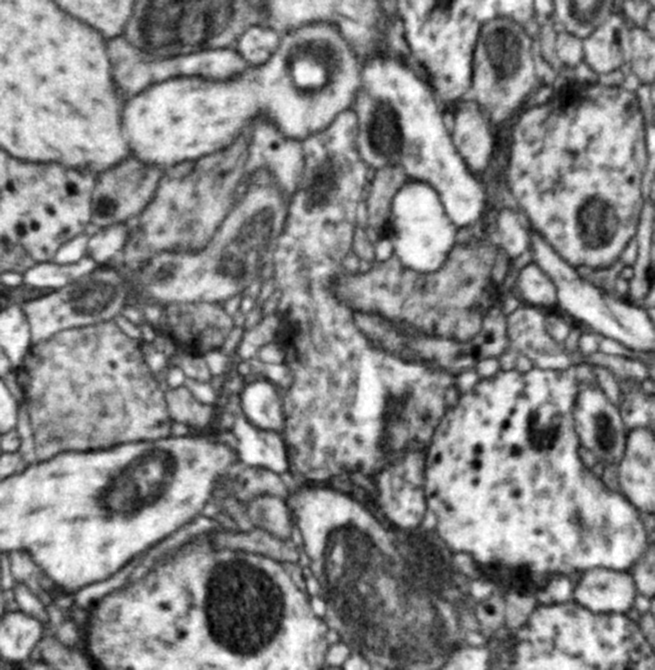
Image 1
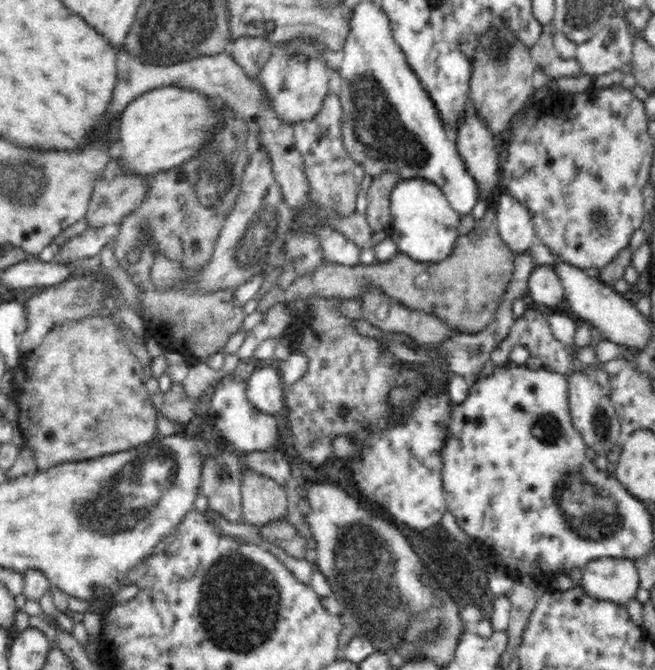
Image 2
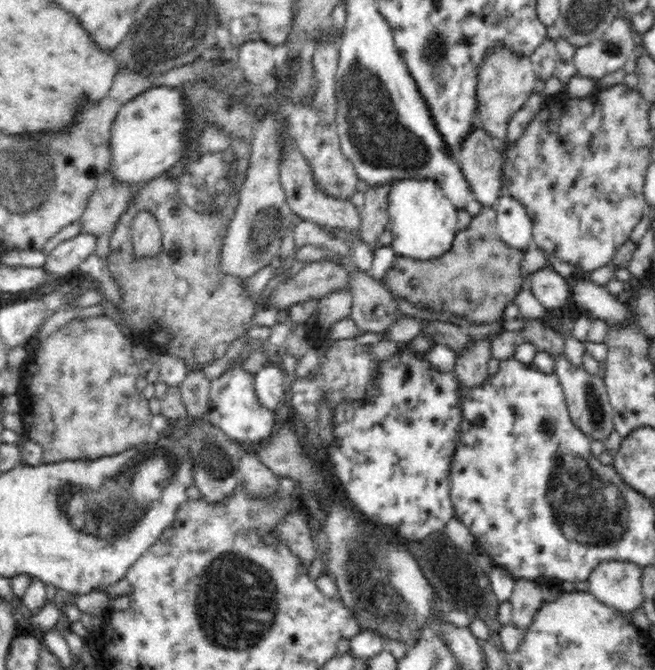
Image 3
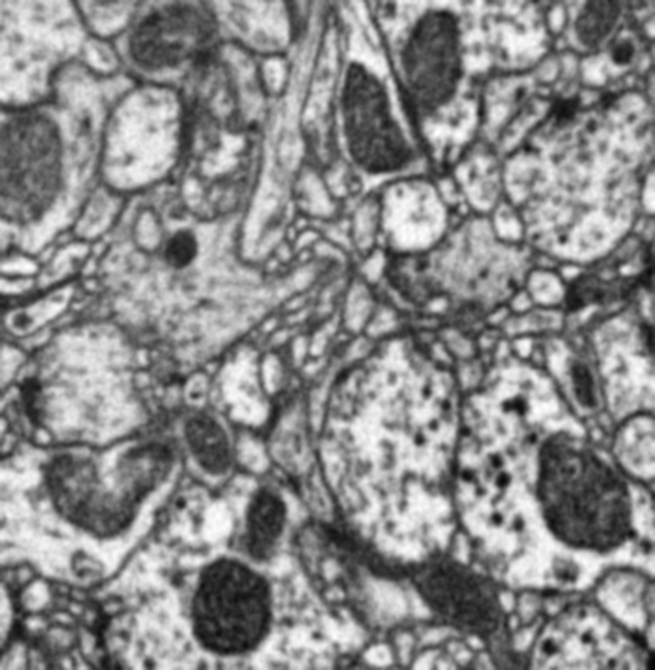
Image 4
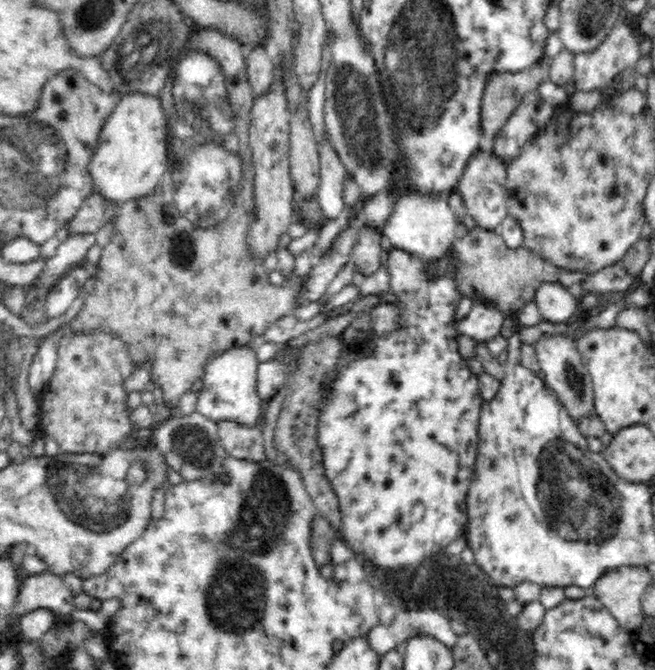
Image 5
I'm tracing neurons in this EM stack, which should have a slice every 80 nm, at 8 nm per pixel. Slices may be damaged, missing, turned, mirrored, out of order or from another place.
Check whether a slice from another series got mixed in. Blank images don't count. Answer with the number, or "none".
none

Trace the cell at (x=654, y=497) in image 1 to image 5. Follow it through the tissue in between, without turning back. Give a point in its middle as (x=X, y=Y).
(x=635, y=454)

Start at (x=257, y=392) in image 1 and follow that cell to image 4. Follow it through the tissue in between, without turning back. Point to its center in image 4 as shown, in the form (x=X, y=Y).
(x=273, y=370)

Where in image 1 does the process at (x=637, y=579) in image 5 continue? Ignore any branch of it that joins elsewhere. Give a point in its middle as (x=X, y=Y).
(x=600, y=591)

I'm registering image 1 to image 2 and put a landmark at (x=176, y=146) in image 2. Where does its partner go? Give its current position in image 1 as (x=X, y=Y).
(x=178, y=145)

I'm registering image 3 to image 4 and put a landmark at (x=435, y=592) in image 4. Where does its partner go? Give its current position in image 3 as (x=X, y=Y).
(x=432, y=577)

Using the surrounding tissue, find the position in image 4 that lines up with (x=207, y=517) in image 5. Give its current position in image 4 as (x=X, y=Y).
(x=207, y=521)

